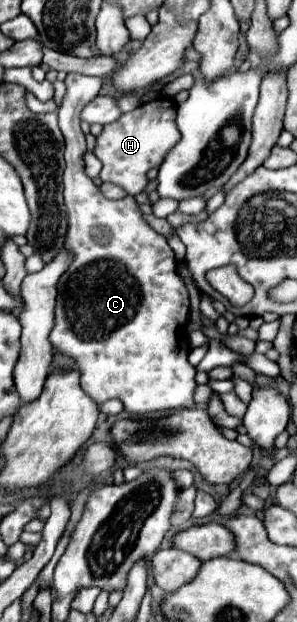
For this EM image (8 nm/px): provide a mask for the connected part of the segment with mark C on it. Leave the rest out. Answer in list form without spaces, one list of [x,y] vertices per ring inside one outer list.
[[[69,73],[65,77],[65,99],[59,113],[59,129],[65,137],[65,173],[63,173],[63,197],[67,207],[67,251],[73,253],[73,261],[59,279],[59,297],[55,307],[55,327],[49,341],[57,353],[75,359],[81,371],[81,387],[99,405],[109,399],[119,399],[129,415],[147,415],[157,411],[181,411],[195,405],[195,367],[187,361],[191,351],[187,337],[189,323],[189,293],[175,271],[175,253],[167,245],[167,239],[149,227],[137,201],[127,195],[119,201],[105,199],[99,187],[83,171],[83,153],[87,151],[85,135],[79,127],[83,107],[99,93],[103,79]]]

